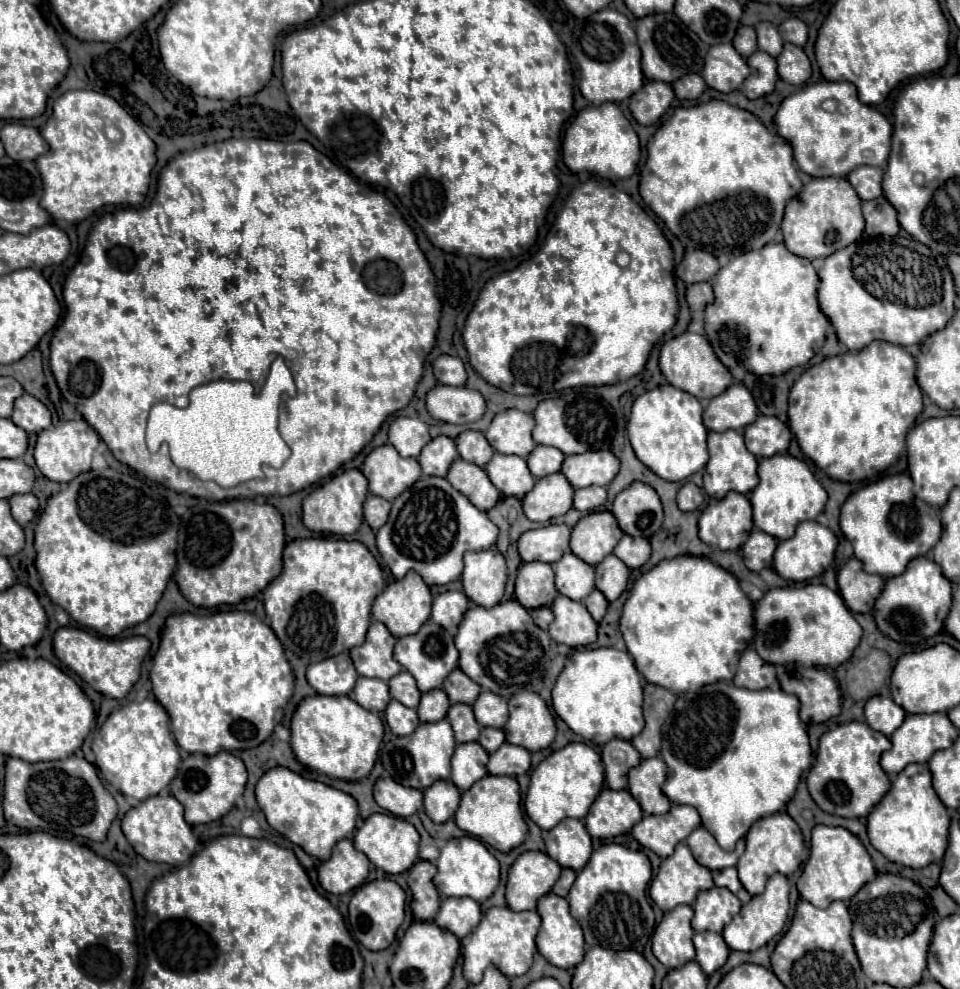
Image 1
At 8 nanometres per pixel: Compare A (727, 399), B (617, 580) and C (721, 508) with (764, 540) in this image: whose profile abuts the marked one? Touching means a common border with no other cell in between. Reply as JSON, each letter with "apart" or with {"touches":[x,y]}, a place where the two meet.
{"A":"apart","B":"apart","C":{"touches":[746,538]}}

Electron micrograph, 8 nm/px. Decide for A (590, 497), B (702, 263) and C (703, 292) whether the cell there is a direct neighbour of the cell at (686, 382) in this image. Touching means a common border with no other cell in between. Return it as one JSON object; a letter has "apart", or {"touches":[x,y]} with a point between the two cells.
{"A":"apart","B":"apart","C":"apart"}

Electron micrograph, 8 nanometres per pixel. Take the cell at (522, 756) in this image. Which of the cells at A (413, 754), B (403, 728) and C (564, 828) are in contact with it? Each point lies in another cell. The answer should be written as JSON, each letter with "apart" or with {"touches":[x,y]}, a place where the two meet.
{"A":"apart","B":"apart","C":"apart"}

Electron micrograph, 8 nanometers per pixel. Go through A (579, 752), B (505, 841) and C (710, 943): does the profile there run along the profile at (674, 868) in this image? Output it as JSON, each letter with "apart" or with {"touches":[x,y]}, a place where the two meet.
{"A":"apart","B":"apart","C":"apart"}

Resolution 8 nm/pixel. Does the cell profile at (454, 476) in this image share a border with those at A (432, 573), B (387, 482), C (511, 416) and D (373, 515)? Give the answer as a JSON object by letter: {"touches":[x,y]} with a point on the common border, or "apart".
{"A":{"touches":[464,495]},"B":"apart","C":"apart","D":"apart"}

